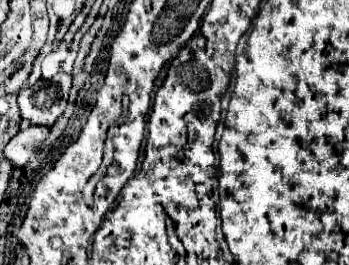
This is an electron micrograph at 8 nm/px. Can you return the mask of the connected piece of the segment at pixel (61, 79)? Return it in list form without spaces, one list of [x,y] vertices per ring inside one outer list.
[[[58,73],[52,79],[40,79],[32,87],[18,93],[18,105],[22,119],[34,125],[54,125],[64,113],[68,103],[68,91],[72,87],[70,73]]]

